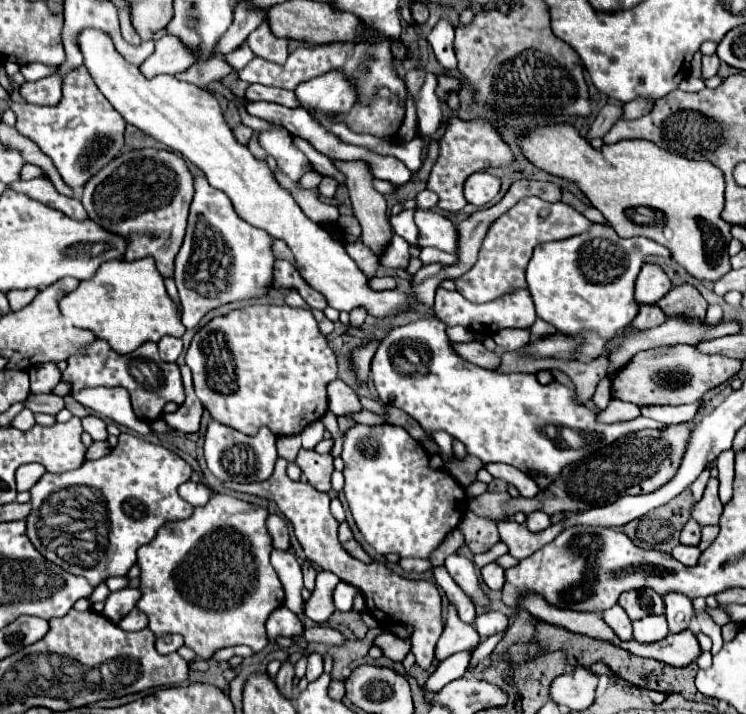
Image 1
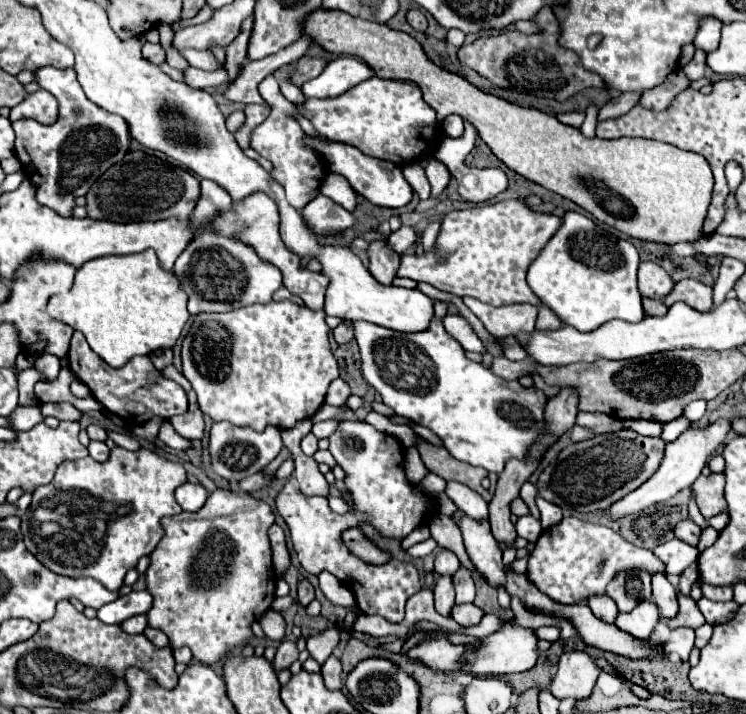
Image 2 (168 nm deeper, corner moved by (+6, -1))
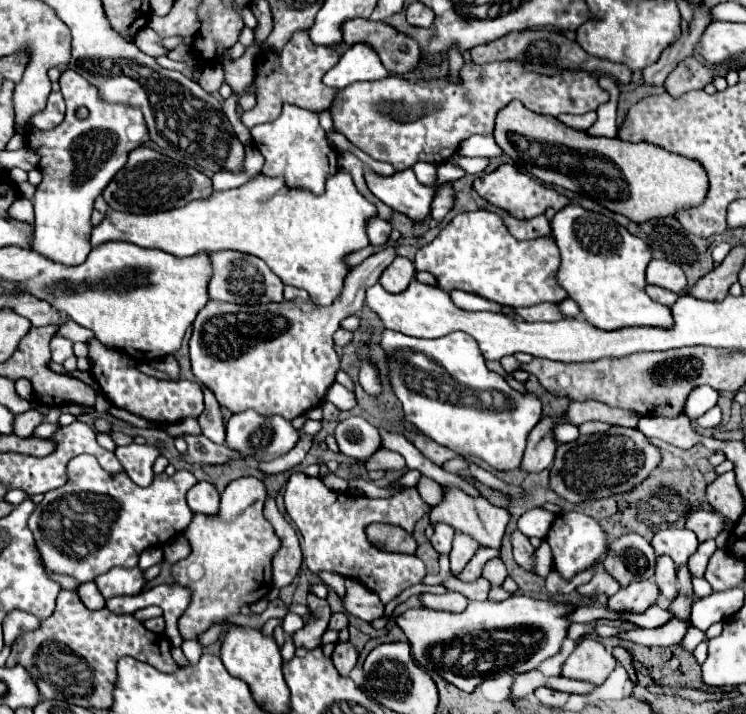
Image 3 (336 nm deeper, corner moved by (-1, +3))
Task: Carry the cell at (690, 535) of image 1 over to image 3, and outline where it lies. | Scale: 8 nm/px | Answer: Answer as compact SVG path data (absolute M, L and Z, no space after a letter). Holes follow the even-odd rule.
M696 510L688 516L686 528L696 534L700 542L716 538L724 528L726 528L726 518L716 512L706 512L706 510Z

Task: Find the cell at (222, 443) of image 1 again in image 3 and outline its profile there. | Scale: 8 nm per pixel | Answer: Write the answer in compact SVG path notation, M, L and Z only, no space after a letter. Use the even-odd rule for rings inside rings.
M244 410L240 414L232 414L232 418L228 420L226 444L230 448L242 452L242 456L246 460L262 462L262 460L272 460L268 456L282 456L282 454L290 452L303 433L316 436L320 432L320 428L322 428L320 421L308 419L300 430L296 430L292 426L292 422L288 422L286 418L282 418L278 414L276 416L262 416L262 414L256 414L254 410Z

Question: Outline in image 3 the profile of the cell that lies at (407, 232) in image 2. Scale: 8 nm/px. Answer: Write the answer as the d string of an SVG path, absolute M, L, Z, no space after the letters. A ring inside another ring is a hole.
M384 246L354 266L346 276L342 296L328 308L320 308L312 300L260 306L210 300L198 312L192 328L190 360L194 376L214 392L220 406L232 412L252 408L264 416L280 414L294 420L308 408L318 406L340 368L332 334L340 328L340 320L360 312L366 290L378 282L394 256L394 248Z

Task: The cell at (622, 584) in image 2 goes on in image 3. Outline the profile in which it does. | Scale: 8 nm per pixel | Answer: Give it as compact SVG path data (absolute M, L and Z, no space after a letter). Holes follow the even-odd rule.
M634 532L614 538L608 548L608 558L604 558L604 570L612 574L620 582L620 586L628 586L632 580L654 580L654 564L656 564L656 554L650 542Z

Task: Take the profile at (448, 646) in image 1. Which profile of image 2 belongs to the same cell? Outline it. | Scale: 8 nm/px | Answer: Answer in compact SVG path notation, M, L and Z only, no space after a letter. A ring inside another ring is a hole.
M441 576L435 584L435 610L449 618L449 610L453 610L455 606L455 590L453 590L453 584L451 584L451 576Z

